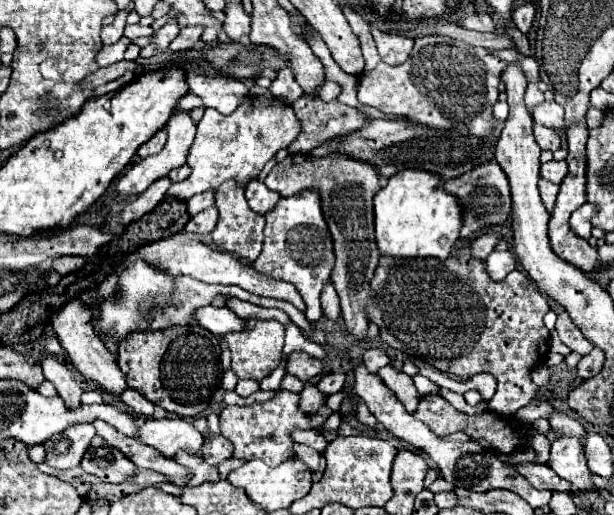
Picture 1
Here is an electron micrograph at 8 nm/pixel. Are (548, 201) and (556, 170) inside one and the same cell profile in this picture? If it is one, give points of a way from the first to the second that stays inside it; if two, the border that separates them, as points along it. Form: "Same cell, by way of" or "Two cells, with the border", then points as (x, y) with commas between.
Two cells, with the border (540, 178), (546, 179), (551, 183), (556, 183), (557, 185), (560, 185)

